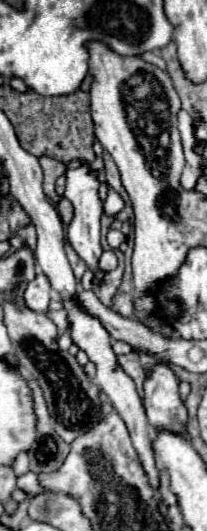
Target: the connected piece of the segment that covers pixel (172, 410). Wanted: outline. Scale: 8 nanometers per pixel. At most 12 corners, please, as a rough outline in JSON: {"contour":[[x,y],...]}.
{"contour":[[157,364],[143,406],[155,430],[183,432],[179,382]]}

